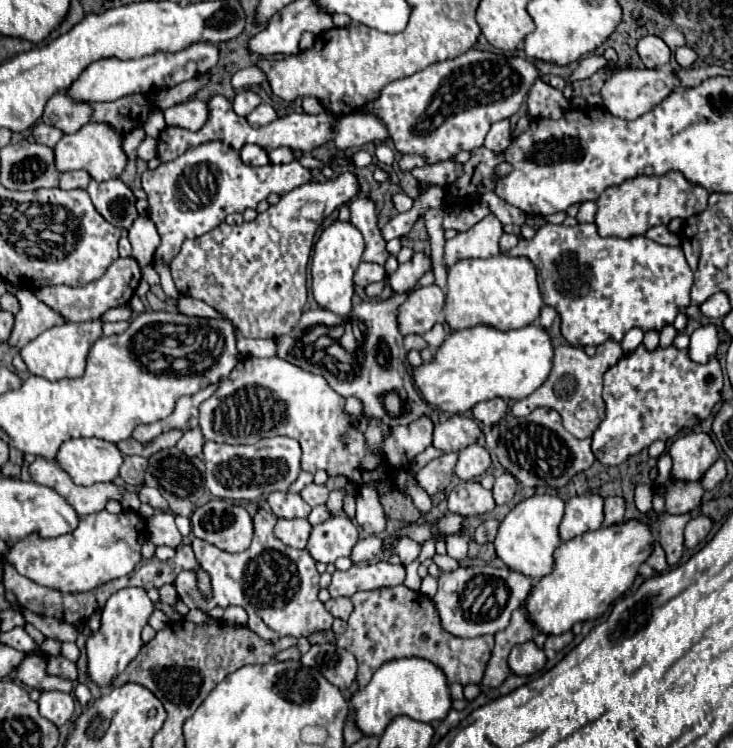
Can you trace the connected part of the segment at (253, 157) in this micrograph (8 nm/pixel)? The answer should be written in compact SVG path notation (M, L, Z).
M245 145L241 151L241 161L245 165L253 165L253 167L261 167L261 165L267 165L269 163L269 157L267 157L267 151L257 147L257 145Z

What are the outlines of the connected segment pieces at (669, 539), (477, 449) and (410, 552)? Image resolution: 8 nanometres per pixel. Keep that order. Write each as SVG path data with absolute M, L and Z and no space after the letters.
M667 513L659 515L659 535L661 535L661 547L665 549L667 555L667 563L673 567L681 555L683 555L683 529L689 523L691 513L681 515L681 517L673 517Z
M473 443L459 451L459 461L455 465L455 473L459 475L459 479L471 481L471 479L477 479L483 473L487 473L489 467L491 467L489 451L485 447L481 447L479 443Z
M401 541L401 545L397 545L395 553L399 555L399 559L401 559L403 565L409 565L409 563L417 561L417 557L421 553L421 547L413 545L413 541Z

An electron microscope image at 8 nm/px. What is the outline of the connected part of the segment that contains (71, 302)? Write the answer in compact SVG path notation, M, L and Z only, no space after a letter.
M127 257L127 259L117 259L111 263L111 267L107 269L107 273L97 279L97 281L91 281L89 285L85 287L67 287L67 285L57 285L57 287L41 287L35 291L37 299L43 301L47 307L51 307L53 311L57 311L65 321L95 321L99 319L107 309L111 307L121 307L121 305L127 305L137 289L141 281L141 269L137 265L137 261L133 257Z

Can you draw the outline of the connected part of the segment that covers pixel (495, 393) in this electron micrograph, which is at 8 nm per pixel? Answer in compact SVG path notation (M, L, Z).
M487 325L451 333L437 349L433 361L413 369L413 383L423 399L443 413L467 413L481 401L495 397L525 399L539 389L551 371L553 345L549 333L539 325L527 325L513 331L497 331Z

